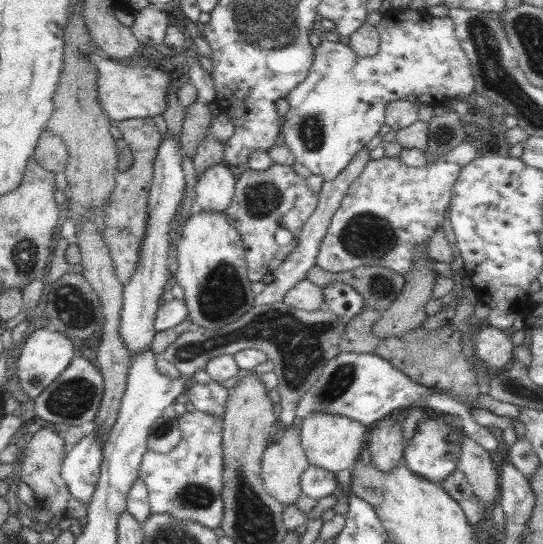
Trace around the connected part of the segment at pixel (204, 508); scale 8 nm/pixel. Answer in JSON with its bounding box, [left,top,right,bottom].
[138,410,224,528]

